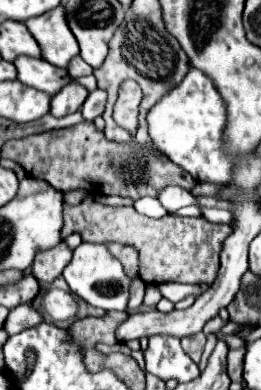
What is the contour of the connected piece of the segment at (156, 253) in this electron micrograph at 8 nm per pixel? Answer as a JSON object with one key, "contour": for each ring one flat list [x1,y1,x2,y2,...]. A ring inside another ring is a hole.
{"contour":[[86,196,80,204,64,204,62,238,72,232,80,232,86,242,118,242,136,248,138,252,138,276,146,284,182,282,182,284,212,284,220,268,222,242,232,228,228,224,212,224,204,216,182,218,166,214,160,220,138,214,132,206,104,206,92,196]]}

